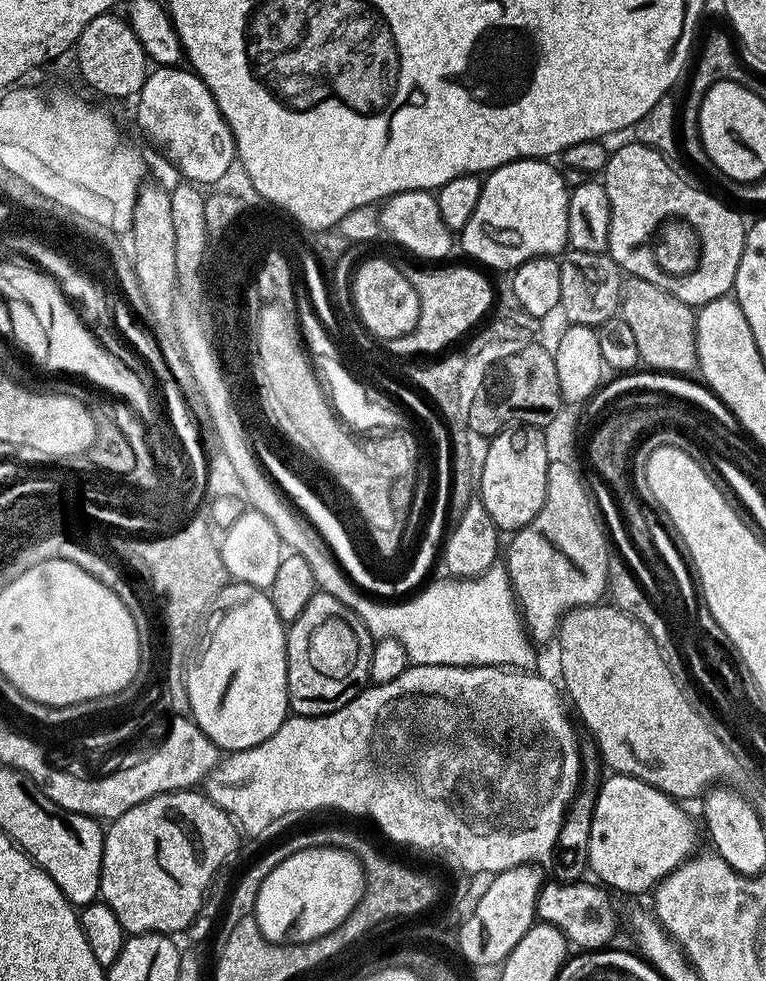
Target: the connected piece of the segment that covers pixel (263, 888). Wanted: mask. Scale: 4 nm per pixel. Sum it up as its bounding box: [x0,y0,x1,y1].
[254,848,364,944]

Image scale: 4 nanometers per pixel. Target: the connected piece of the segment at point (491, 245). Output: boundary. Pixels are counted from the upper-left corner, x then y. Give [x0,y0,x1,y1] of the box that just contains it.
[458,158,570,270]

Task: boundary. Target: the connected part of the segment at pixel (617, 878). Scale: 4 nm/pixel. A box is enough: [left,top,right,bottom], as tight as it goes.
[587,774,697,893]

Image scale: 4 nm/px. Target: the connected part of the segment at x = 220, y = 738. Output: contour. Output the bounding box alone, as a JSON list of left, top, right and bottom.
[186,582,290,754]

